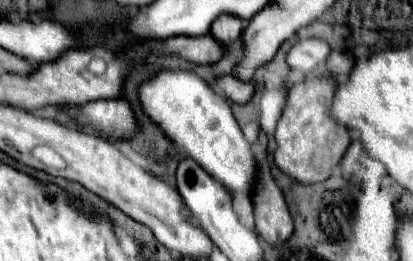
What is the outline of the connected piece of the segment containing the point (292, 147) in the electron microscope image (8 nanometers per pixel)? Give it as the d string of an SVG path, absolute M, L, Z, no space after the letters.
M306 78L304 82L298 82L288 90L286 108L278 120L274 134L274 164L298 184L310 186L326 180L338 166L350 144L350 132L338 122L330 120L326 114L334 96L334 88L336 84L326 78Z

